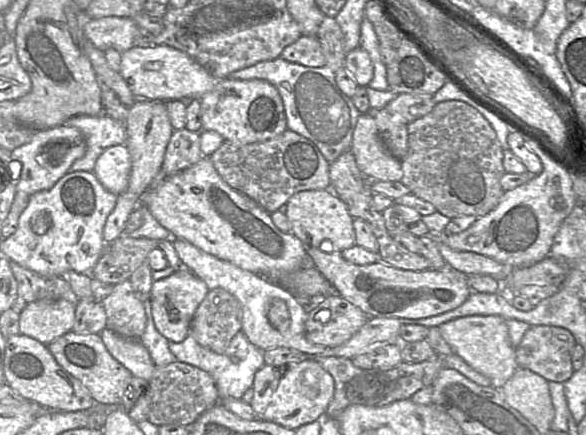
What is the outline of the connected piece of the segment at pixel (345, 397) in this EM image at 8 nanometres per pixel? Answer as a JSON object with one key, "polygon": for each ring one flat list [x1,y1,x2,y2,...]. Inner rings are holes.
{"polygon":[[317,355,308,358,317,361,333,378,334,393,324,416,329,418,336,418,351,404,380,407,396,400,410,399,418,390,431,386,438,372,444,367,439,355,419,363,402,361,389,370,361,369,356,367,351,359,335,356]]}

